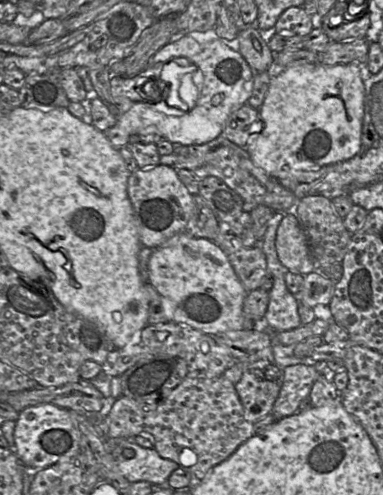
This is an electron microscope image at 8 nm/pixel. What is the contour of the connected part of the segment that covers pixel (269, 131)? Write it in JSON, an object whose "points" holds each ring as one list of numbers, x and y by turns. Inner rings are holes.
{"points":[[357,63,331,66,306,64,286,68,271,78,269,89,259,109,263,122,260,132,250,134,244,147,251,160,275,179,297,171,313,171,354,157,361,149,365,112,365,86]]}

